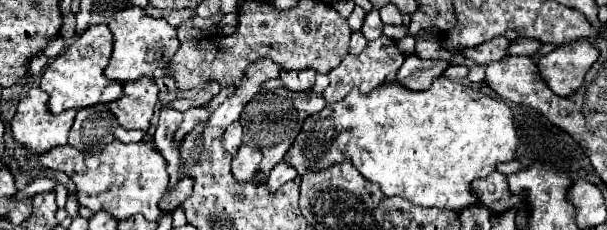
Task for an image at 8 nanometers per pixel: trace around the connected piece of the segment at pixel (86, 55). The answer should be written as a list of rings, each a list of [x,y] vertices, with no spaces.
[[[106,23],[90,25],[82,37],[78,37],[62,55],[58,55],[44,71],[40,87],[50,95],[48,107],[52,113],[62,113],[70,107],[82,109],[96,103],[110,103],[114,99],[120,99],[124,85],[118,81],[110,81],[104,75],[104,69],[110,61],[114,45],[114,35],[110,35],[110,27]]]

